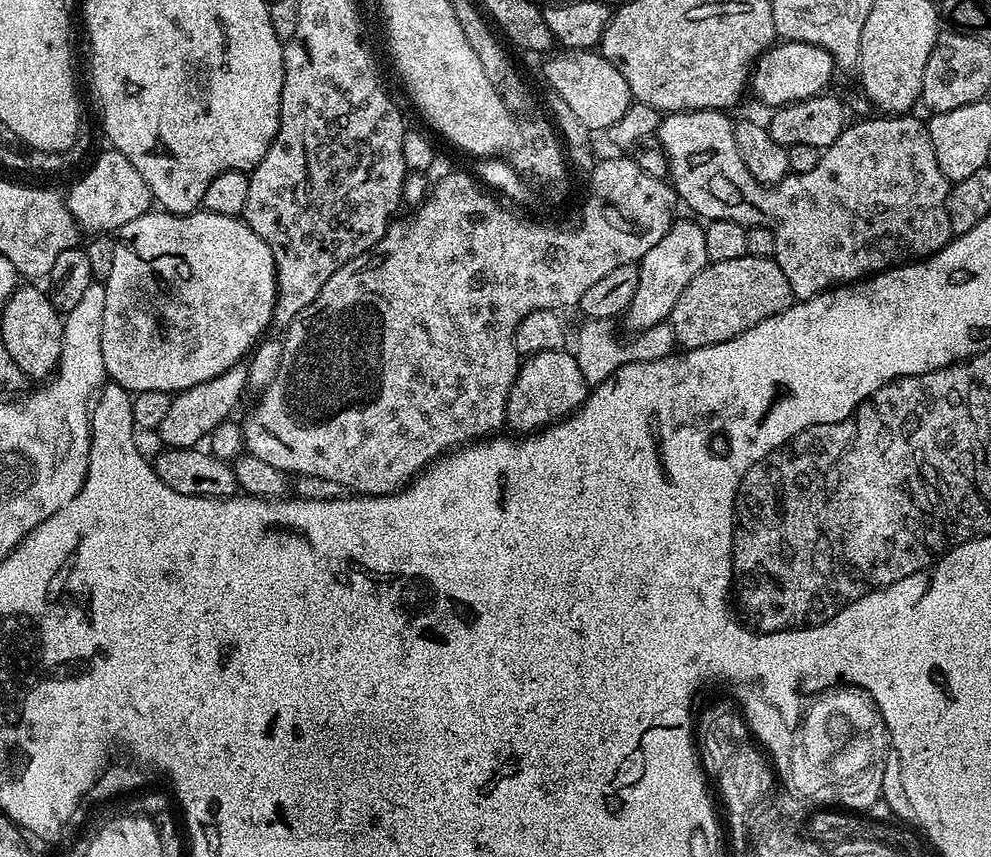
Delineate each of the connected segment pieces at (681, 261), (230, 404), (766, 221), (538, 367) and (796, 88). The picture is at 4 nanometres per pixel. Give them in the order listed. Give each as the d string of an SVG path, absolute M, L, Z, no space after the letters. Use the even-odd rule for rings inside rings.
M673 219L670 230L666 230L664 237L653 246L651 250L646 250L646 254L638 261L640 273L638 274L638 291L634 294L634 302L628 308L622 317L622 323L632 331L632 334L645 332L648 328L653 328L659 324L665 323L671 317L674 310L674 302L678 302L678 298L682 298L682 290L686 290L686 286L690 286L690 282L694 279L694 274L698 274L703 268L709 264L709 258L706 254L706 234L703 227L695 219L680 220Z
M241 362L218 374L218 378L210 378L210 382L202 382L185 392L175 393L170 402L170 410L158 429L161 445L169 448L195 448L203 445L211 437L212 431L233 415L232 411L240 404L240 395L248 387L248 365Z
M694 110L693 112L670 112L661 119L658 143L668 155L670 183L675 188L677 197L683 203L684 200L688 203L689 210L697 212L697 214L692 214L697 217L704 216L705 221L729 220L745 226L769 228L774 234L774 242L776 243L774 257L776 265L782 270L782 274L786 274L786 282L790 282L790 290L797 301L809 300L820 292L827 292L828 289L841 284L851 284L857 280L863 280L876 275L877 272L887 272L890 268L899 268L901 264L911 264L923 260L926 256L932 256L935 252L942 251L947 246L948 241L953 239L954 233L948 217L950 181L942 174L942 170L938 166L938 158L934 158L934 146L930 142L928 125L923 119L921 121L915 120L915 115L912 114L888 114L880 118L884 120L864 118L859 122L849 123L844 133L838 138L838 142L834 142L821 151L820 161L818 166L814 166L814 170L792 172L786 178L782 178L782 182L766 185L759 184L754 178L754 174L750 174L746 162L742 162L740 151L736 145L734 120L728 116L731 115L724 110Z
M546 350L542 354L534 354L521 363L514 386L510 386L506 402L507 423L510 428L512 424L511 431L516 434L538 432L578 411L588 399L589 391L590 385L586 378L582 378L582 370L578 370L578 362L571 351Z
M790 40L777 43L760 56L752 69L750 88L764 104L792 104L795 100L821 95L832 80L832 72L834 65L829 52L803 40Z

